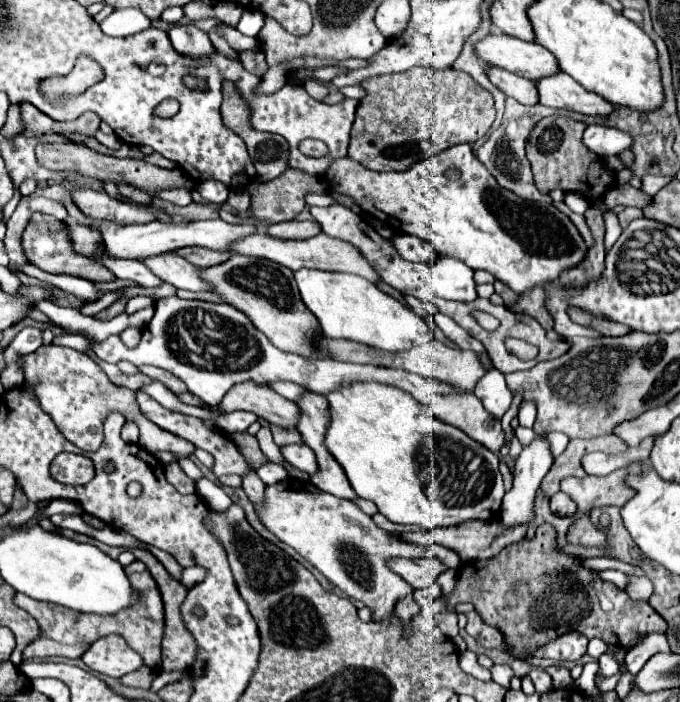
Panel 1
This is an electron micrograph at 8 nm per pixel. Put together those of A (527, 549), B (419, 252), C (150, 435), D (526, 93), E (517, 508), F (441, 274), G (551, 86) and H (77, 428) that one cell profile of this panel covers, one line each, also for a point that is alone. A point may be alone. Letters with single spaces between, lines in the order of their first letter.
A
B
C H
D
E
F
G

